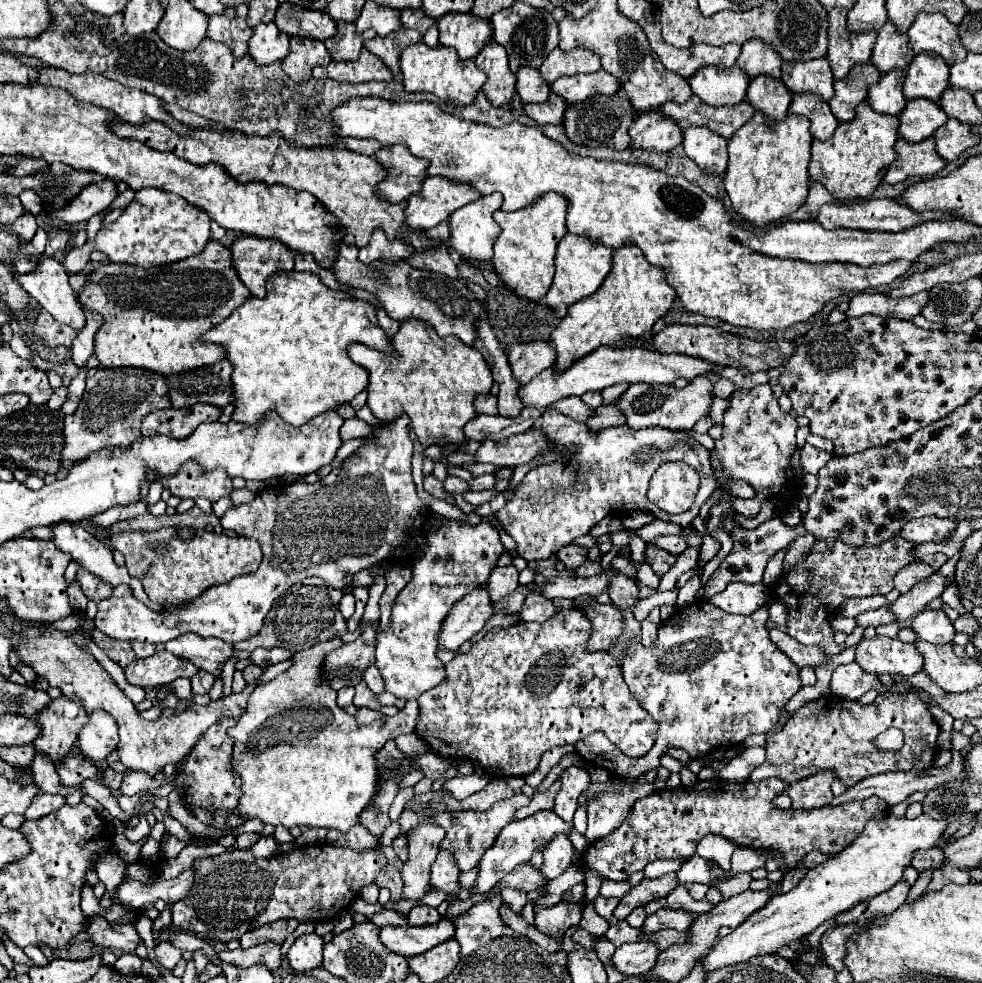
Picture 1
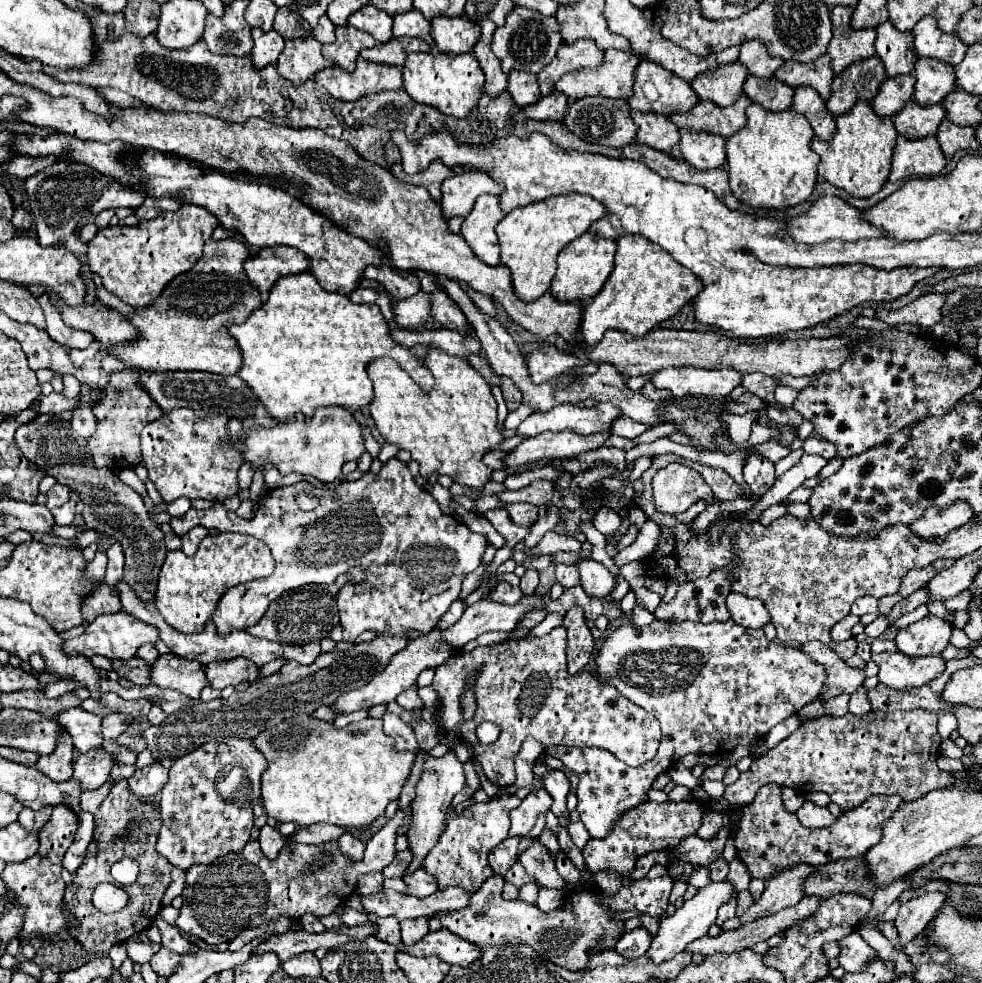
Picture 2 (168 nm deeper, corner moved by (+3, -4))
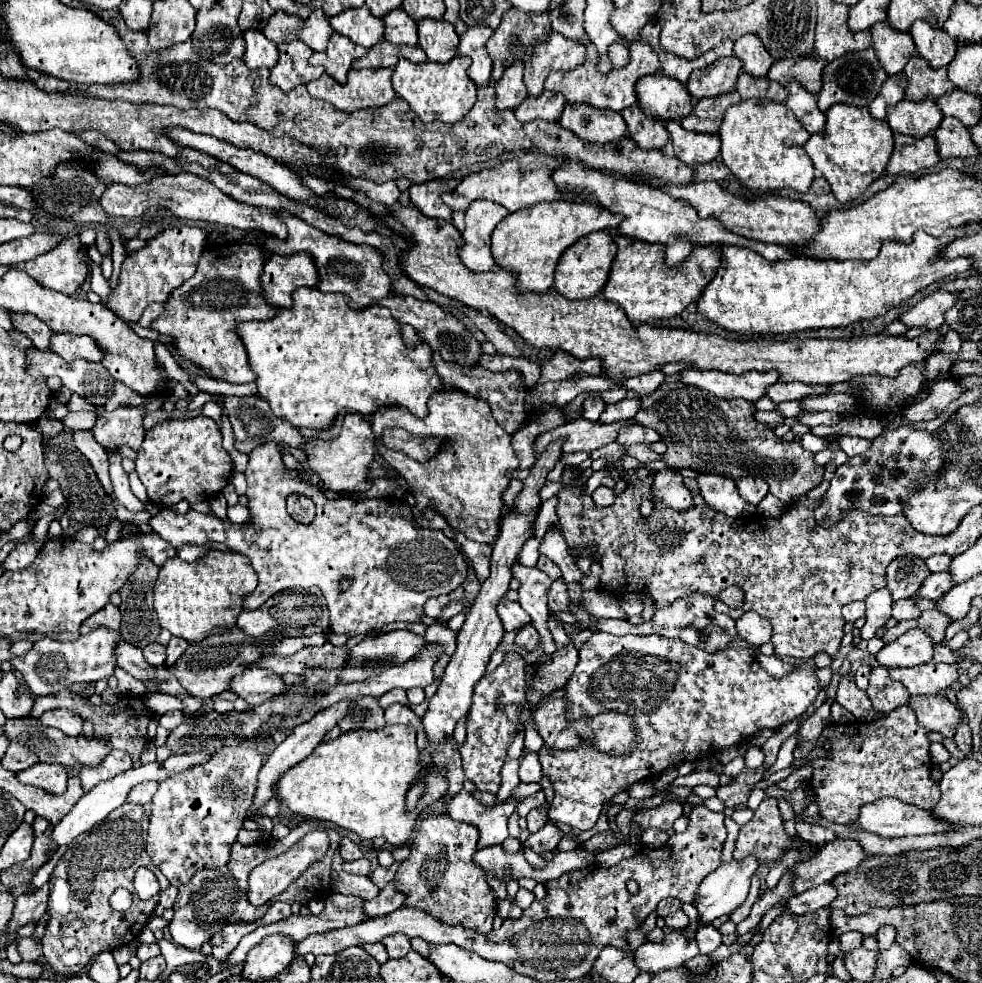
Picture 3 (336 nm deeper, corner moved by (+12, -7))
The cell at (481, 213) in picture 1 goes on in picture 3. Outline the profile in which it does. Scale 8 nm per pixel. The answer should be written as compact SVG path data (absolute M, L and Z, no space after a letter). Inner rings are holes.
M473 201L467 209L467 229L463 231L465 247L459 249L461 261L471 271L491 271L495 259L491 253L491 233L509 211L493 201Z

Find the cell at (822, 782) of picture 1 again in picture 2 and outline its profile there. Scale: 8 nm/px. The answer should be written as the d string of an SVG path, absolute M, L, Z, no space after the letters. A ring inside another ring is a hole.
M804 800L804 804L798 808L796 816L806 828L822 828L822 826L828 826L834 822L834 816L830 814L830 810L826 806L818 806L810 800Z

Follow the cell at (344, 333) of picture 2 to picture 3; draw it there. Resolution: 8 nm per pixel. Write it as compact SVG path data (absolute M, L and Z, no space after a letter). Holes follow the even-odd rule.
M301 287L301 289L297 289L293 293L293 307L291 309L279 309L279 313L273 319L269 319L269 321L239 323L237 333L239 333L239 337L245 343L245 349L247 349L249 361L251 361L251 369L257 375L255 383L257 383L257 389L259 389L259 397L263 397L263 399L267 399L271 403L271 409L273 409L273 413L277 417L287 419L297 429L299 427L329 429L335 423L335 417L341 411L355 411L355 413L361 413L361 415L369 417L369 415L373 415L381 407L407 407L407 411L411 411L415 417L425 417L427 415L427 401L429 401L429 397L433 393L437 393L437 391L443 391L443 381L441 381L441 377L437 375L437 371L433 367L433 351L431 351L431 347L427 347L427 343L419 343L415 347L407 347L407 343L403 339L403 333L401 333L399 321L395 321L385 307L373 305L373 307L363 309L363 311L351 311L347 307L347 297L341 295L341 293L321 293L319 289Z

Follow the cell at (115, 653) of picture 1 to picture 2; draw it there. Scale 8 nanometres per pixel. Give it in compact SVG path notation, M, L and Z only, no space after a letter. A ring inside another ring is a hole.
M132 658L132 660L112 660L112 670L118 672L118 676L128 678L134 684L148 684L148 676L150 676L150 668L148 664L144 664L140 658Z

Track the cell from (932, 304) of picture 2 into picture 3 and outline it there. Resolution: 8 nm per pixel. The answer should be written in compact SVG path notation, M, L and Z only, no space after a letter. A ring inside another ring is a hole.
M935 291L921 299L915 307L905 311L899 319L909 327L939 329L945 323L945 311L955 305L957 295L949 291Z

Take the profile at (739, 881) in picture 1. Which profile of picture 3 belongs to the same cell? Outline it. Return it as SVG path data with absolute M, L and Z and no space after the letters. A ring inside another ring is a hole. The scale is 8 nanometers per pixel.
M701 925L697 929L695 941L699 945L701 955L711 955L721 945L721 933L717 929L713 929L711 925Z

